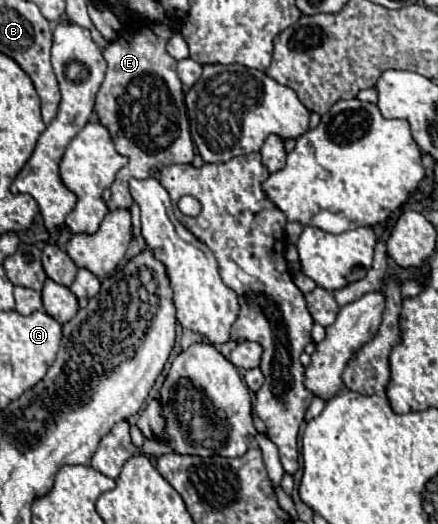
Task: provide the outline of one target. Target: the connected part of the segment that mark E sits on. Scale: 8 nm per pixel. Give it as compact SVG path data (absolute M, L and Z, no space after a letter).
M146 23L146 27L148 31L144 43L128 43L128 39L118 37L104 49L108 71L96 95L94 109L100 123L110 129L116 151L128 157L128 165L116 173L110 187L110 211L128 209L132 205L132 195L128 191L128 181L132 177L148 179L166 165L192 163L194 159L194 143L186 117L182 81L176 73L176 61L166 51L166 43L174 35L174 29L166 23Z

